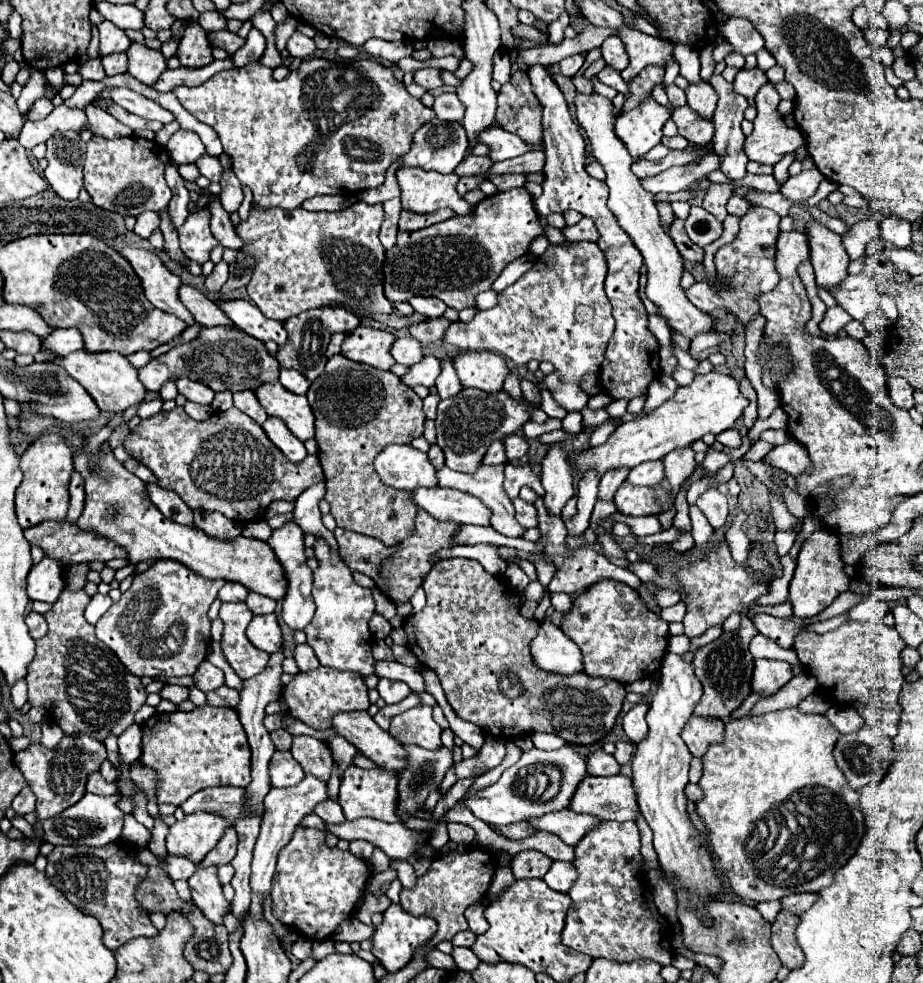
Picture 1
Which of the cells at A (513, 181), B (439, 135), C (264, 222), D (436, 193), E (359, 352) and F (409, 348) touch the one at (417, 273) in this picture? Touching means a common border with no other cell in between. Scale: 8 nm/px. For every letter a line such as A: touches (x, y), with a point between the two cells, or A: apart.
A: touches (511, 189)
B: apart
C: touches (383, 280)
D: touches (466, 214)
E: apart
F: apart

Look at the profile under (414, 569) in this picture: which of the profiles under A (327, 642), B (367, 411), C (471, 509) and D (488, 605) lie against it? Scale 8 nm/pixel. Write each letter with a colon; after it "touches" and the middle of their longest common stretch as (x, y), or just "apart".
A: touches (344, 562)
B: touches (379, 539)
C: touches (438, 519)
D: touches (427, 573)

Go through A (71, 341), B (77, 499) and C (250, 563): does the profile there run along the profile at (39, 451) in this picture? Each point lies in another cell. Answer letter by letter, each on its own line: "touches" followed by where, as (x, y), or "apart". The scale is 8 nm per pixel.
A: apart
B: touches (69, 495)
C: touches (73, 461)

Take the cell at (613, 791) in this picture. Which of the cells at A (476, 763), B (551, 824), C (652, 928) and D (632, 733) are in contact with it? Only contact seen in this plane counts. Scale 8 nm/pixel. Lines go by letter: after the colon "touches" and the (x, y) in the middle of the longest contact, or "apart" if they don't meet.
A: apart
B: touches (583, 813)
C: touches (616, 820)
D: apart

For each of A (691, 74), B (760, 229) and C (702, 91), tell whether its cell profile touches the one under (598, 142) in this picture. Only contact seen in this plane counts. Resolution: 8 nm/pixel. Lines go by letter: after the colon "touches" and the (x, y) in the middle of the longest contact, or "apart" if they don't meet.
A: apart
B: touches (694, 304)
C: apart

